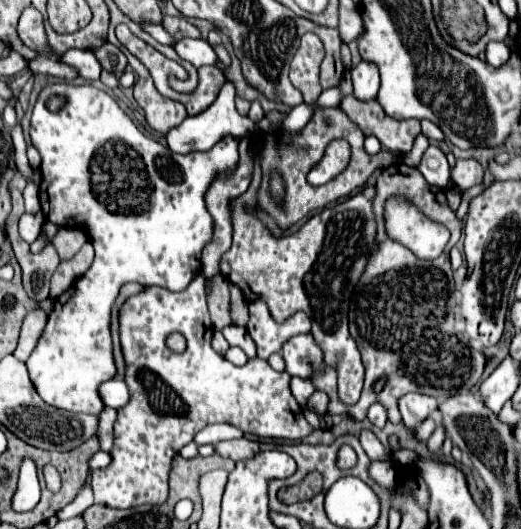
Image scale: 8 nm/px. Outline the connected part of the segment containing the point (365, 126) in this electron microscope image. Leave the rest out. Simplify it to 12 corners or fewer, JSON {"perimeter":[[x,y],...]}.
{"perimeter":[[343,99],[341,109],[385,149],[411,151],[417,119],[395,121],[377,99]]}

